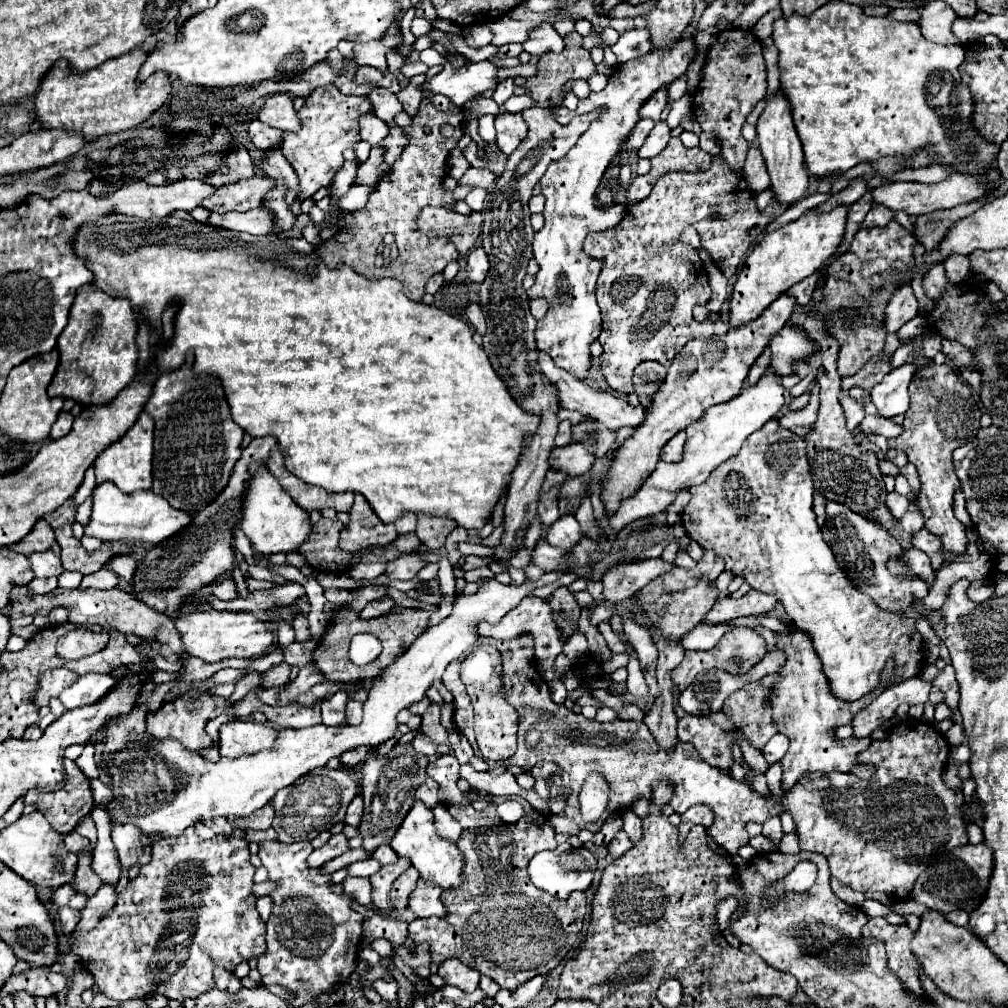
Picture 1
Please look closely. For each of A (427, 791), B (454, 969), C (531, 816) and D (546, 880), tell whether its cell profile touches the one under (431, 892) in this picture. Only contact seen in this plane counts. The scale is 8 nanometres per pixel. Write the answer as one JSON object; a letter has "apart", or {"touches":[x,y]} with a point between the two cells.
{"A":"apart","B":"apart","C":{"touches":[444,908]},"D":"apart"}

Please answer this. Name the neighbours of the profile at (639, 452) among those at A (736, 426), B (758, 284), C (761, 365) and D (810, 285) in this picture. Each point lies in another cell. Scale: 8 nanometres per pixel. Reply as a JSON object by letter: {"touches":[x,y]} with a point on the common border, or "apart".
{"A":{"touches":[635,490]},"B":{"touches":[761,312]},"C":{"touches":[753,363]},"D":{"touches":[795,298]}}

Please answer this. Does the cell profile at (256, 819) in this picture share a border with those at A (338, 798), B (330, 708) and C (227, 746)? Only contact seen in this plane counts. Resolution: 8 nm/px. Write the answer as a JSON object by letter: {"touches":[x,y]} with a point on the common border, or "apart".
{"A":{"touches":[275,814]},"B":"apart","C":"apart"}

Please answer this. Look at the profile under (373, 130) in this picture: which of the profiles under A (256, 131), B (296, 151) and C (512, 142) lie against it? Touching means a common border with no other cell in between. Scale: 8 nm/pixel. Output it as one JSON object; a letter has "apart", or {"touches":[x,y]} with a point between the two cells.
{"A":"apart","B":{"touches":[358,124]},"C":"apart"}

